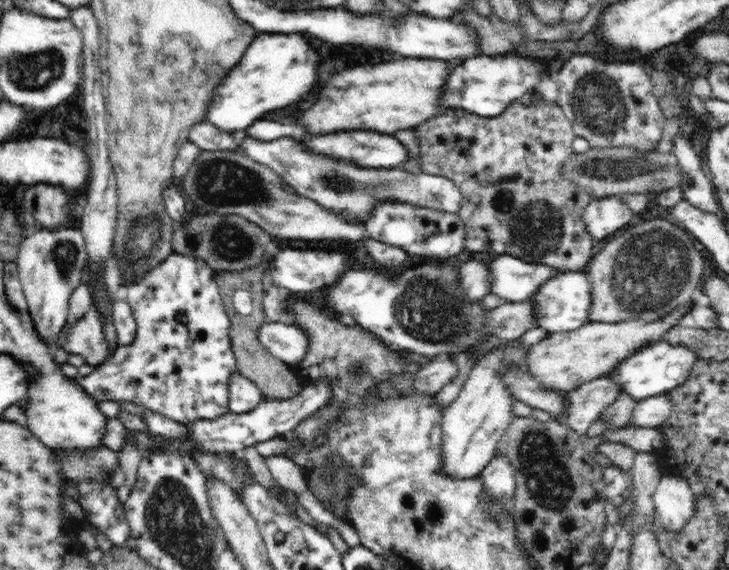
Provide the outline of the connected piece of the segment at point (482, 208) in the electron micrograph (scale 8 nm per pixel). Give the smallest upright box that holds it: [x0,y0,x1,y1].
[412,98,596,273]

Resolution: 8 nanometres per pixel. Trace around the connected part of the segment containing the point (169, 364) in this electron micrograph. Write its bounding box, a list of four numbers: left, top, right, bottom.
[74,253,237,424]

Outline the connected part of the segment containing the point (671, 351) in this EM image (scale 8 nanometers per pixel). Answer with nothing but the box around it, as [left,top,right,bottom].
[606,339,699,401]

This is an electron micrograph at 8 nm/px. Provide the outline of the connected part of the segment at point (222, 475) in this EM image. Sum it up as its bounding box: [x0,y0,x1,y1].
[191,449,255,496]

